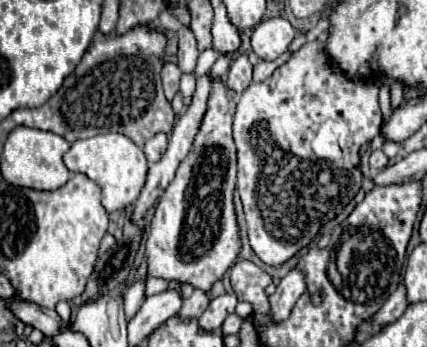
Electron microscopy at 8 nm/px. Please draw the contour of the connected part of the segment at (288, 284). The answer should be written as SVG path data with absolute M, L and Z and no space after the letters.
M291 269L281 283L277 285L275 295L269 297L271 301L271 313L275 321L285 321L293 309L293 305L297 303L297 299L307 293L307 281L305 281L305 273L301 269Z

